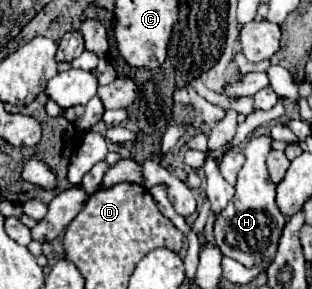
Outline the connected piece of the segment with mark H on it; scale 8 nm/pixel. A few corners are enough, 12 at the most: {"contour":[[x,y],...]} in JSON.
{"contour":[[273,139],[245,147],[215,243],[245,267],[271,261],[285,227],[269,179]]}

